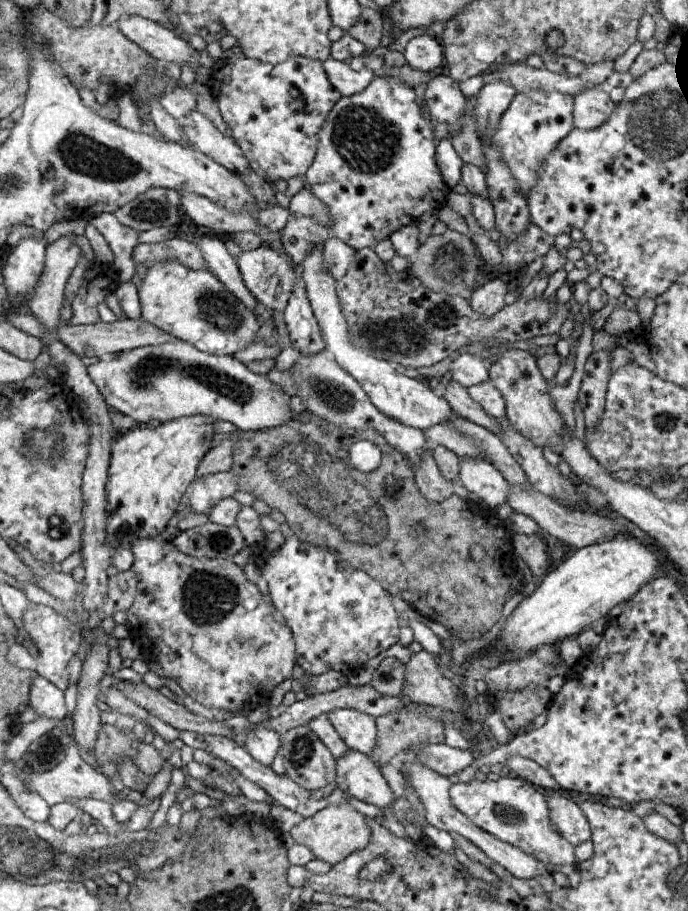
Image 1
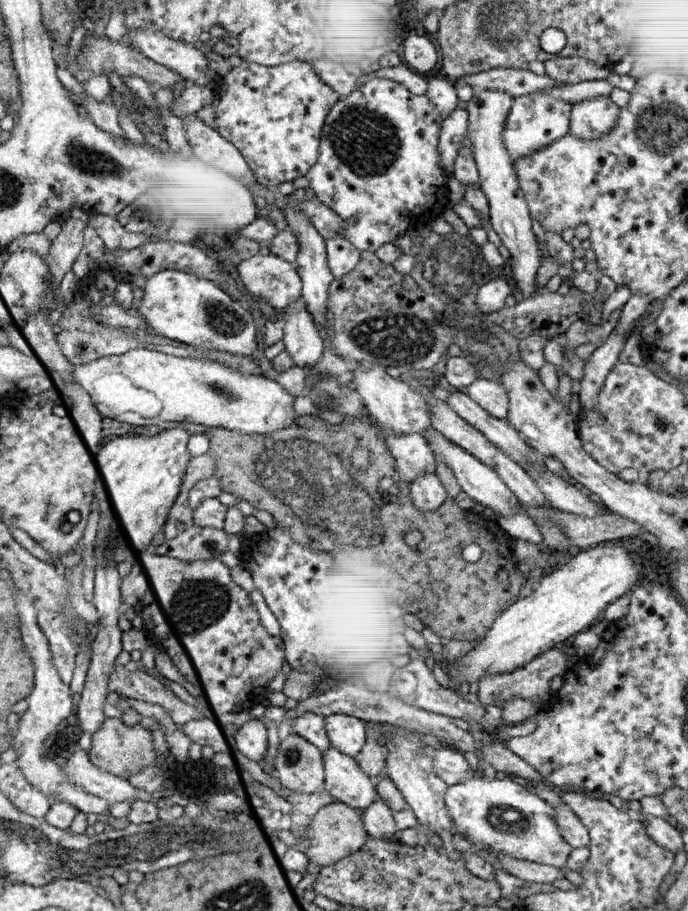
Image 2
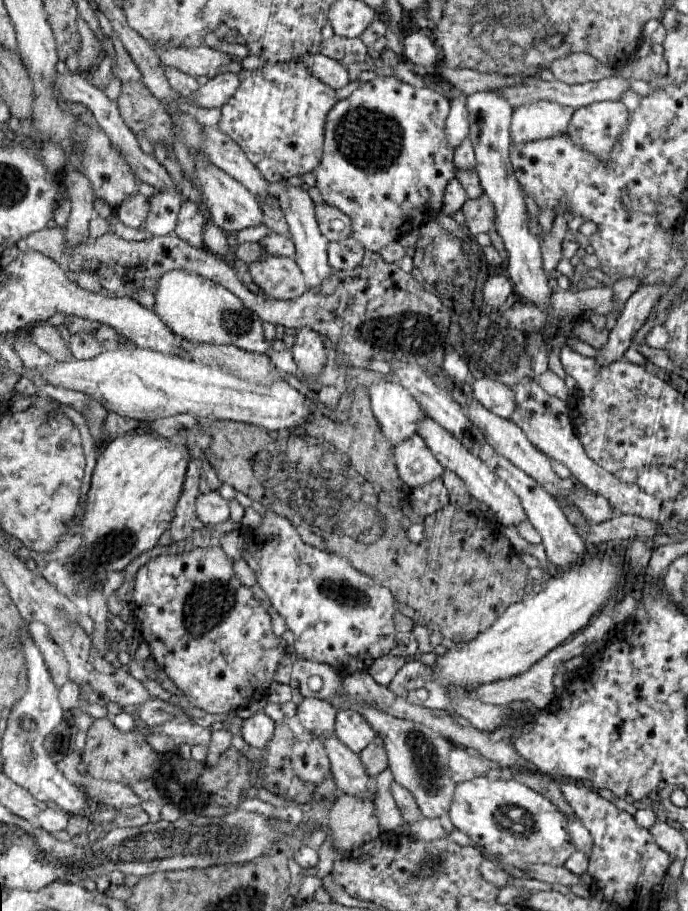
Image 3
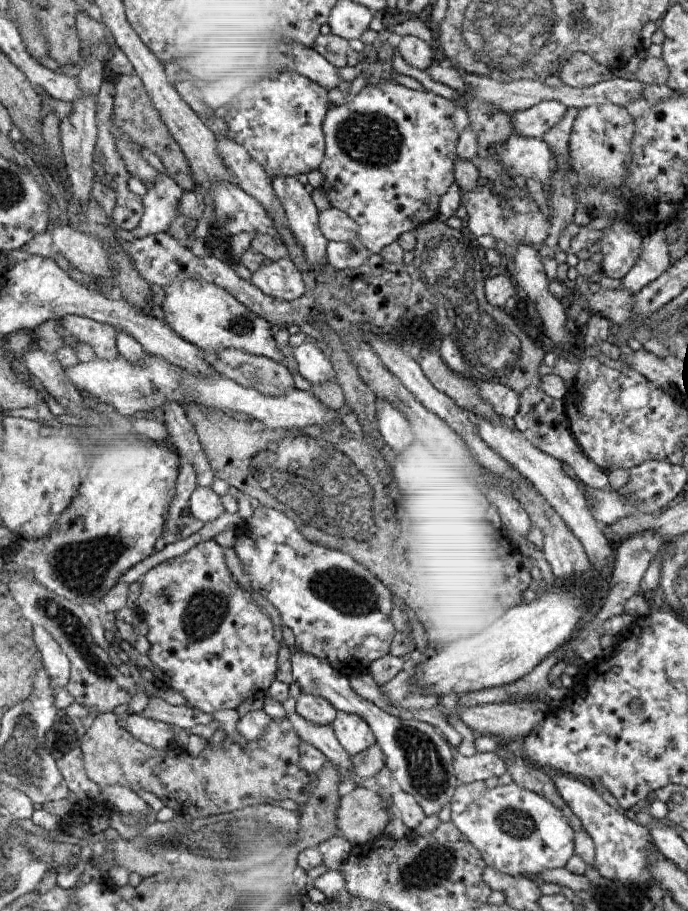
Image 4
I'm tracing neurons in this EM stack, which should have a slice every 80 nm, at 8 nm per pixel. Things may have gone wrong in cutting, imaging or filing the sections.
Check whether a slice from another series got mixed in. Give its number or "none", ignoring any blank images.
none

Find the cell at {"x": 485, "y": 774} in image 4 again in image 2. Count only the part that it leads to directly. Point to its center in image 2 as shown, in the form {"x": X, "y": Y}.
{"x": 450, "y": 765}

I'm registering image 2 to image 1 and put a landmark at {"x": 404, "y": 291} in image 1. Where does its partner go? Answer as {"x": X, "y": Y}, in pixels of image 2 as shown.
{"x": 401, "y": 292}

